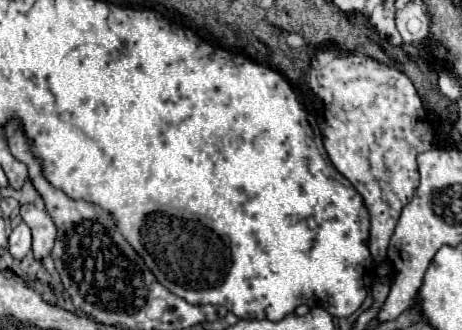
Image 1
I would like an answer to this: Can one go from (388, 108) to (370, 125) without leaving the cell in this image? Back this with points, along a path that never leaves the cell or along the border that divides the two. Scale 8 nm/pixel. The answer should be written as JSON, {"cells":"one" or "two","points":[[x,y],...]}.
{"cells":"one","points":[[375,114]]}

